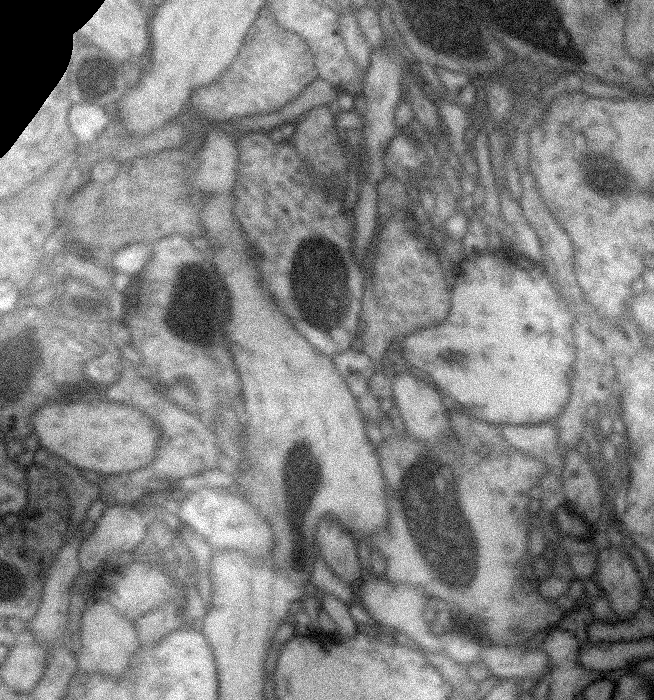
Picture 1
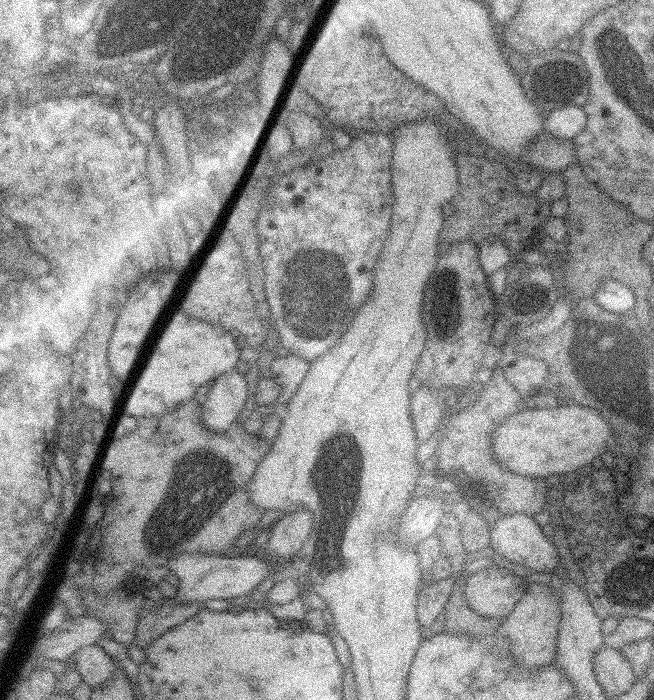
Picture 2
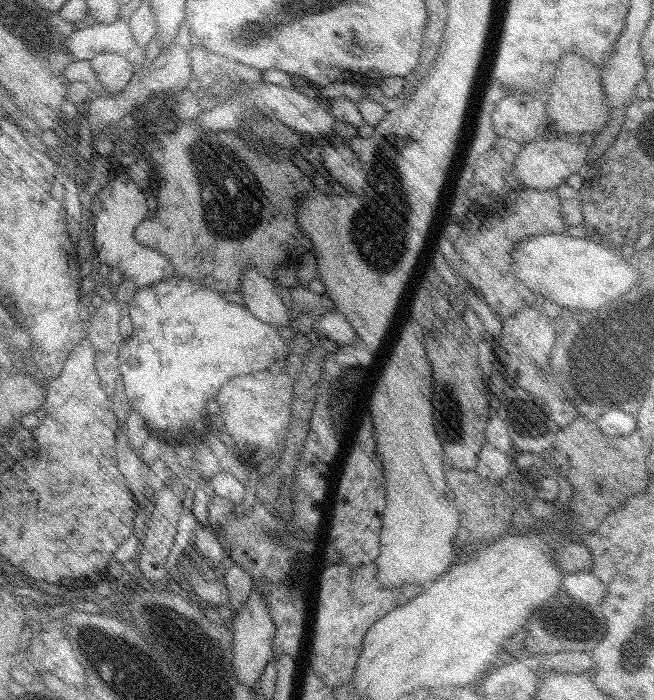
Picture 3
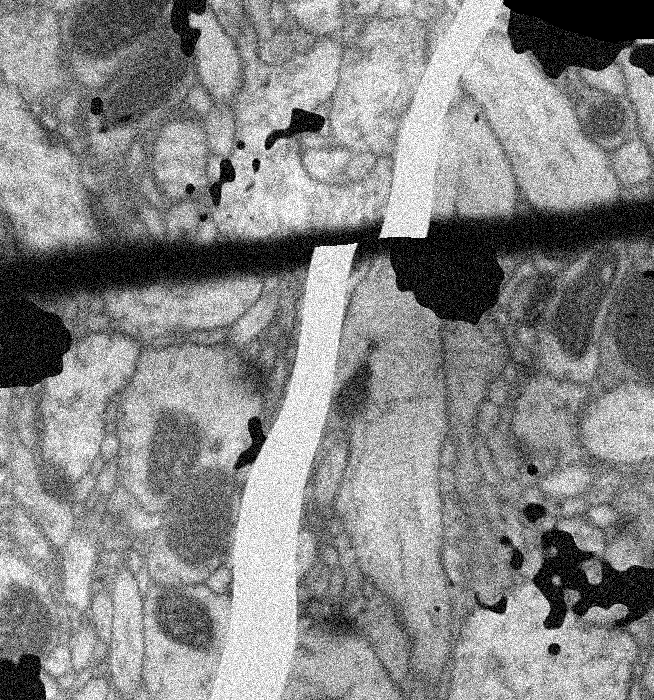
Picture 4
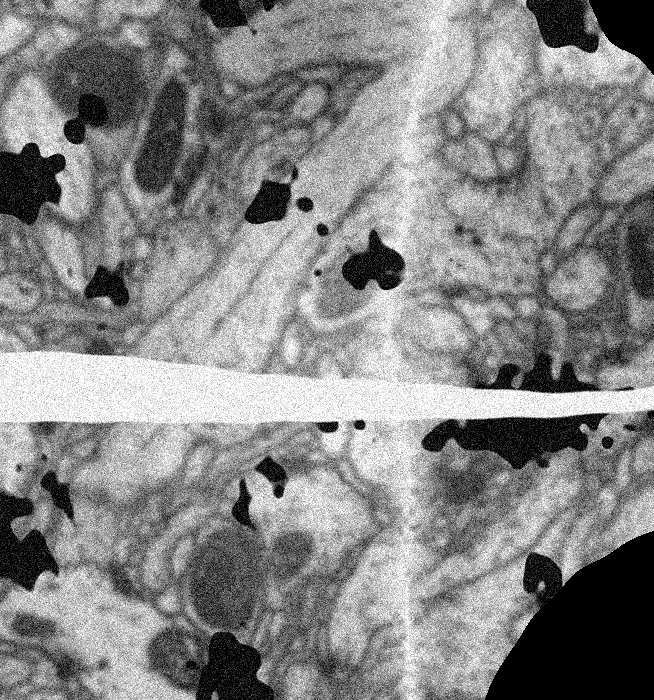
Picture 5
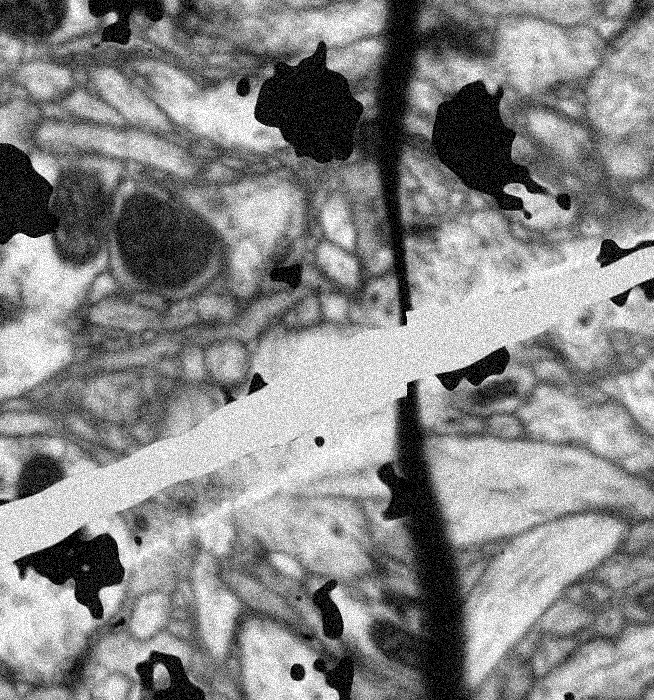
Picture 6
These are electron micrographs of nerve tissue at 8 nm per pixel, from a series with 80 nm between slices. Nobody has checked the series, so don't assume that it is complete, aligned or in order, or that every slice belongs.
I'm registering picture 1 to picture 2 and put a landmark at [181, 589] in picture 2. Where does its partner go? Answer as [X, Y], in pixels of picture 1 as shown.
[426, 622]

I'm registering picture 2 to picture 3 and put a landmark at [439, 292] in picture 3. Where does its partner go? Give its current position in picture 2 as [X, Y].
[443, 398]

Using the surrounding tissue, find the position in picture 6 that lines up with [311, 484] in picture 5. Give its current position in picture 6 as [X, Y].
[280, 233]

